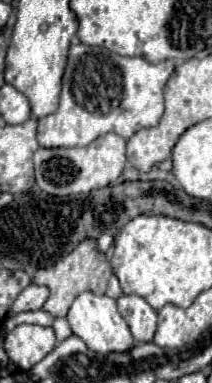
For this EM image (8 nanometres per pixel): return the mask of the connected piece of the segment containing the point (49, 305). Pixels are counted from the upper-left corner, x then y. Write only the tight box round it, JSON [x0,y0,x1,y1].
[33,240,111,318]

